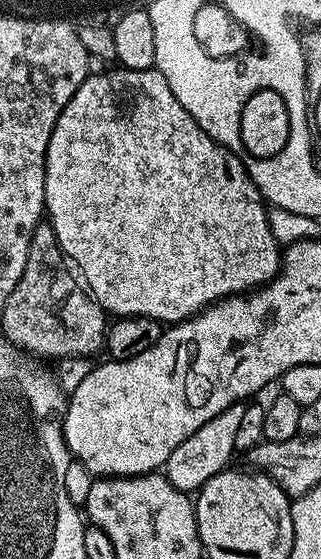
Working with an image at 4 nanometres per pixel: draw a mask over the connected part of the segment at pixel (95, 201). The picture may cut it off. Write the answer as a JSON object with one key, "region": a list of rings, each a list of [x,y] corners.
{"region":[[[119,66],[113,68],[89,74],[82,86],[78,86],[74,98],[70,98],[62,114],[58,114],[58,122],[54,126],[54,134],[50,134],[50,146],[46,150],[46,220],[52,225],[64,255],[78,269],[92,299],[109,317],[145,316],[151,320],[159,320],[161,325],[171,326],[198,315],[209,304],[218,300],[263,288],[274,279],[280,269],[282,245],[270,230],[266,201],[244,168],[244,163],[229,148],[222,147],[217,140],[210,138],[206,130],[202,130],[202,126],[198,126],[198,122],[194,122],[194,118],[190,118],[190,114],[182,110],[182,102],[174,98],[166,78],[162,78],[156,67],[146,70],[130,70]]]}

